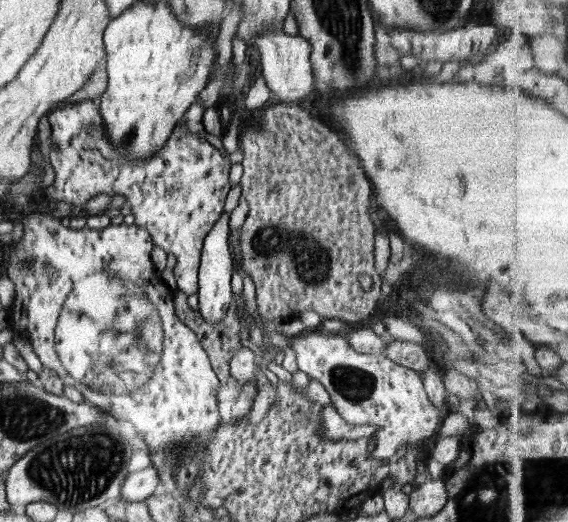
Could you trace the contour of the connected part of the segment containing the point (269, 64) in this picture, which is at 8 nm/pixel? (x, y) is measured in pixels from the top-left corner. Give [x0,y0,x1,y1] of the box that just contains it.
[250,29,316,101]

